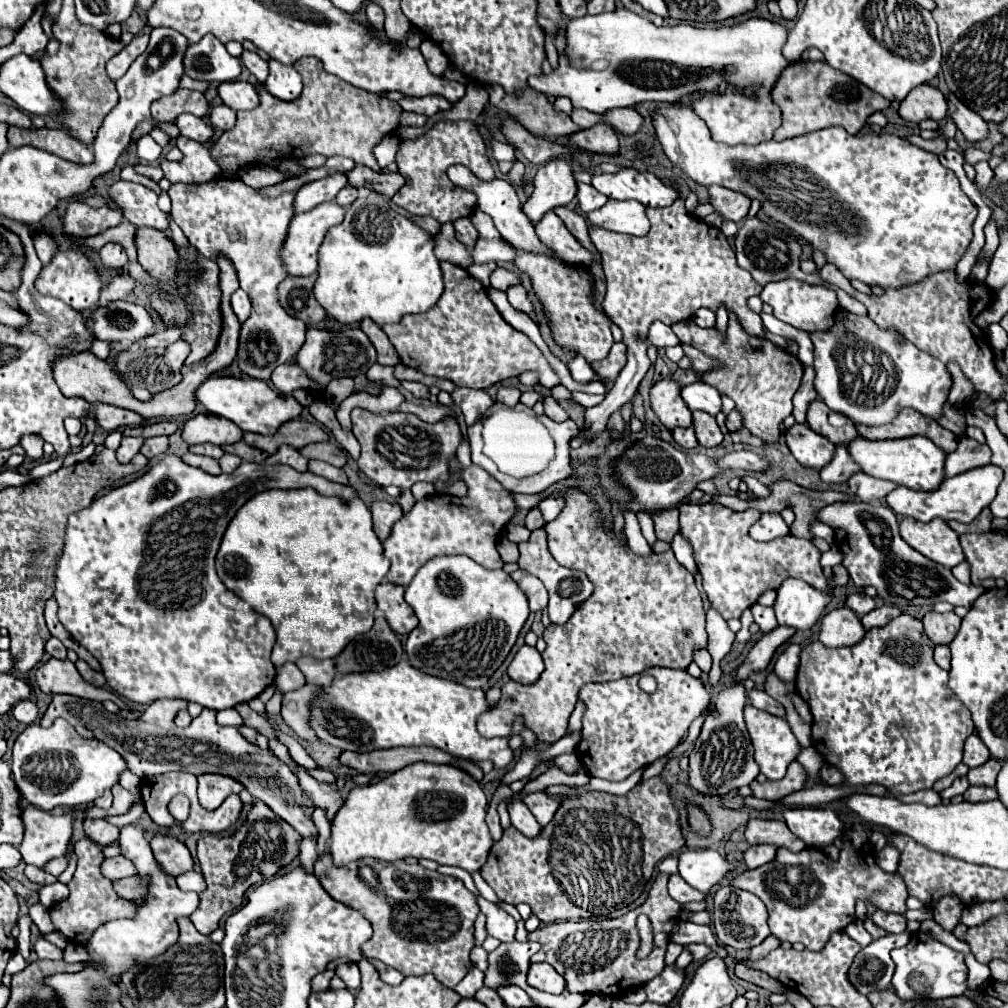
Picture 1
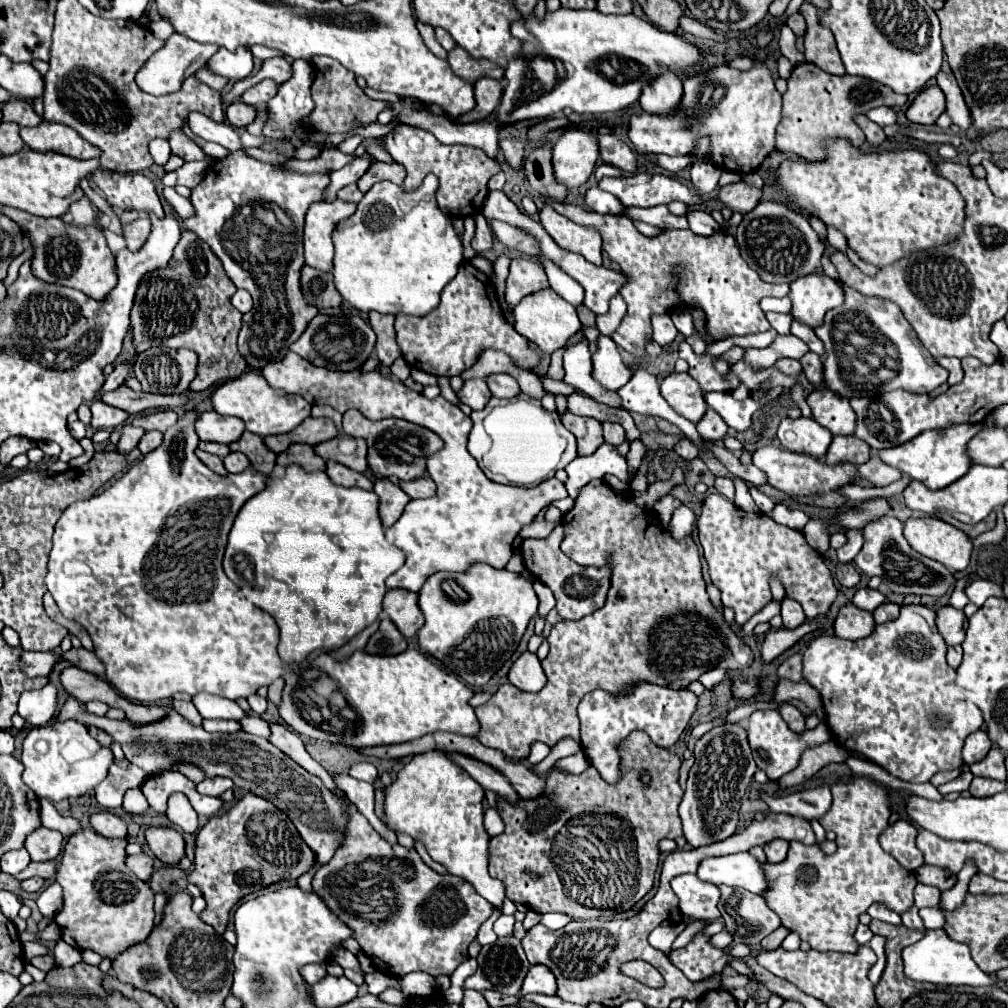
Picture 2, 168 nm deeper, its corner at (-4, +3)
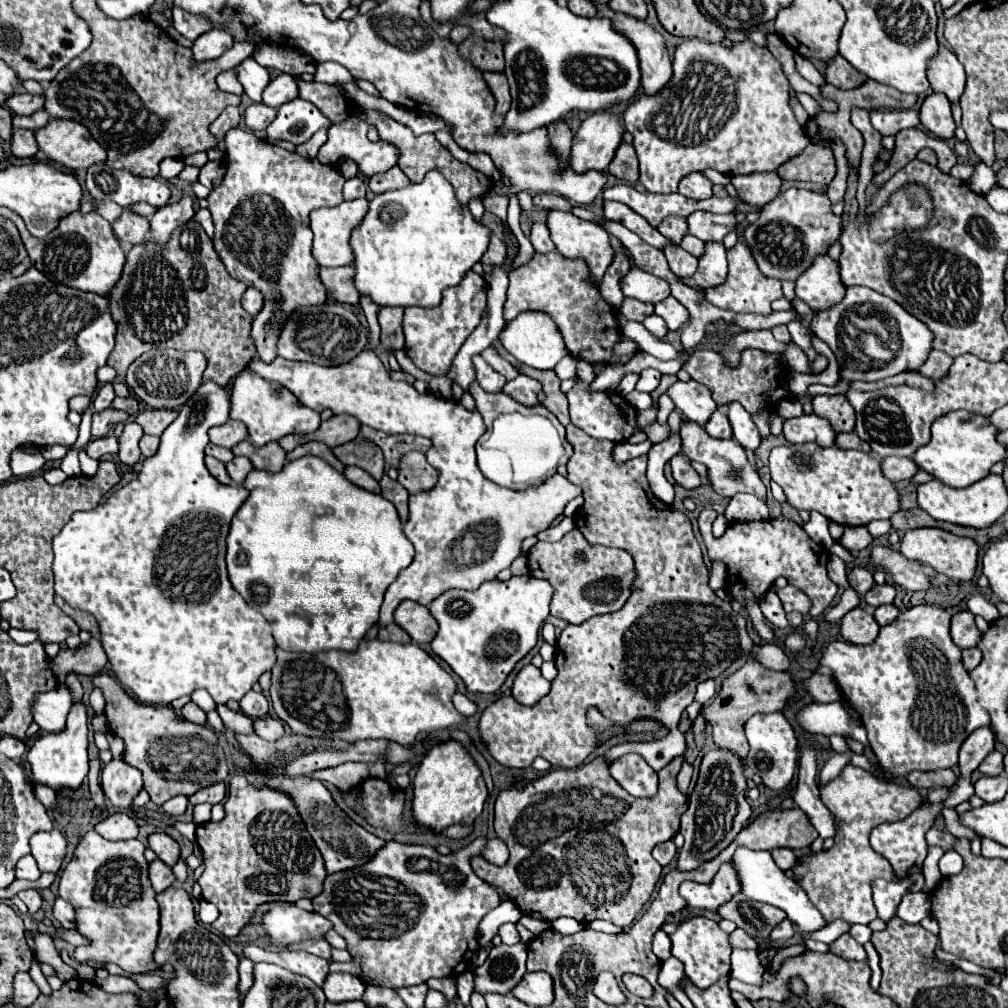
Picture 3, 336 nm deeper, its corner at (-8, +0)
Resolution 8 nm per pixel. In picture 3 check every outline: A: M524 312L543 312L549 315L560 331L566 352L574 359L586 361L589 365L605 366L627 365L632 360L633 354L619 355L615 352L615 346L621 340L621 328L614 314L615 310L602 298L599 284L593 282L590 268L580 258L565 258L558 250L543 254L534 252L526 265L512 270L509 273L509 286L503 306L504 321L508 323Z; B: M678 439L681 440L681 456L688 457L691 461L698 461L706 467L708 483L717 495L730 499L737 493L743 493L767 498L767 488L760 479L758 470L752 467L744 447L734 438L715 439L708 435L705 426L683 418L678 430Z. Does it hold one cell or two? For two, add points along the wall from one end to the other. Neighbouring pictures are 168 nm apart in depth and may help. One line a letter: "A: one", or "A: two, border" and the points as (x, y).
A: one
B: one

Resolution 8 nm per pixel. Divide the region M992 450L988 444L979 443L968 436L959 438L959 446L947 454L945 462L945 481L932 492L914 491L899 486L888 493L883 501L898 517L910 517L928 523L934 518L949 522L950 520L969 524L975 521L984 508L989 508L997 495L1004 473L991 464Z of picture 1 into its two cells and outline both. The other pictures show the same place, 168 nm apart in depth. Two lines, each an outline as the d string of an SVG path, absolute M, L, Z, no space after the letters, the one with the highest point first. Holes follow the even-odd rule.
M968 436L959 438L959 446L947 454L945 479L991 464L992 450L988 444L979 443Z
M988 464L977 469L945 479L942 485L932 492L914 491L908 487L899 486L888 493L883 501L898 517L910 517L928 523L934 518L949 522L950 520L969 524L975 521L984 508L989 508L997 495L1004 473L996 465Z

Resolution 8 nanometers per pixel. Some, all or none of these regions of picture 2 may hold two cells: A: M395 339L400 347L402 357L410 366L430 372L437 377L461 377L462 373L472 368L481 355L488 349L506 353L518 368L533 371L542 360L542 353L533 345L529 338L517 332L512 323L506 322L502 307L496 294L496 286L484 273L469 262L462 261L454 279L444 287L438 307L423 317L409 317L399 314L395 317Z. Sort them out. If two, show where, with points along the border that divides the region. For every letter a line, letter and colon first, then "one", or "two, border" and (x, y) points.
A: one

